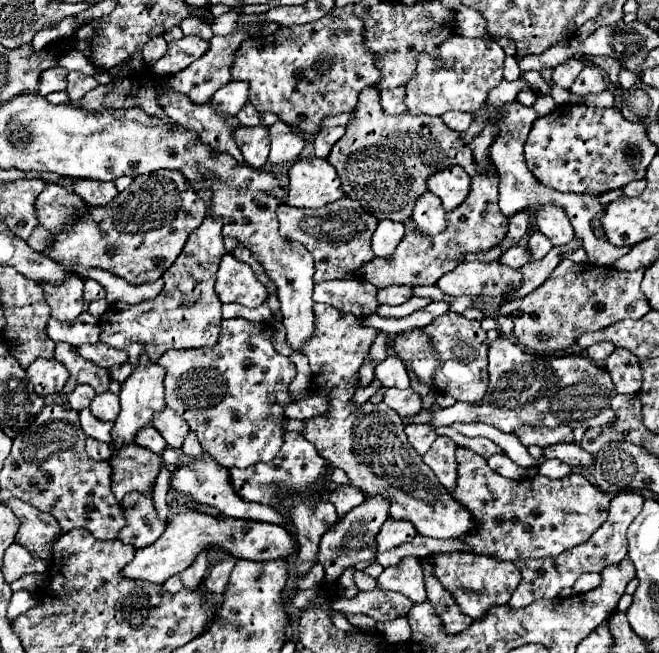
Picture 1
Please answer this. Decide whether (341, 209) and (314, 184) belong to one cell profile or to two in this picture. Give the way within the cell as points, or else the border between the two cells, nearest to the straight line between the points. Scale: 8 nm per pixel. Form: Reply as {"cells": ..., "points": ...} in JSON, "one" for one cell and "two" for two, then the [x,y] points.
{"cells":"two","points":[[285,203],[296,208],[322,208],[322,206],[327,206],[332,202],[336,202],[336,200],[340,200],[345,195]]}

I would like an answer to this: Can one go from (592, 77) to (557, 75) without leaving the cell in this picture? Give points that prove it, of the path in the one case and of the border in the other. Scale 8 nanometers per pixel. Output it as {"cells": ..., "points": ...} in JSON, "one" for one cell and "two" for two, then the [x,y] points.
{"cells":"two","points":[[570,89],[572,87],[572,84],[574,83],[574,80],[576,80],[578,74],[582,72],[586,64]]}

